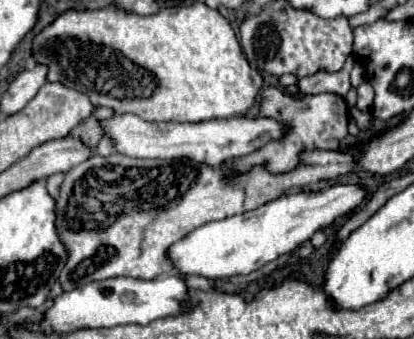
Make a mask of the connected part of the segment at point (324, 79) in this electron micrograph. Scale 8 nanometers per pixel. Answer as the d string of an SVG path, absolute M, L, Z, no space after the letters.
M355 53L347 57L343 71L339 73L315 73L313 77L303 77L299 81L299 91L303 95L315 95L315 93L335 93L345 97L351 83L349 83L349 71L353 69L357 57Z

